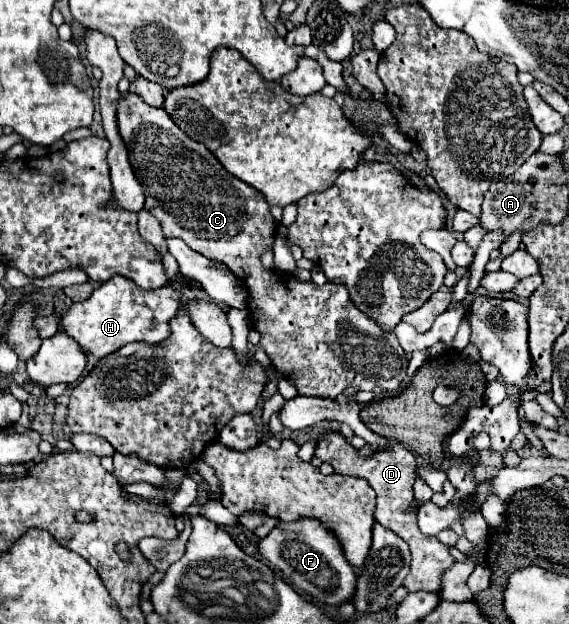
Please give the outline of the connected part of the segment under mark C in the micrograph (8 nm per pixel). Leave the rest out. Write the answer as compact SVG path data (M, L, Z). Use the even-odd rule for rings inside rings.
M136 94L128 98L128 104L118 104L116 122L120 138L128 148L132 170L144 188L144 208L160 222L166 238L184 240L192 250L202 252L206 258L228 266L232 274L236 274L236 278L246 284L250 292L248 310L252 314L254 328L262 334L260 342L274 368L296 386L298 394L336 398L346 388L356 388L370 390L380 396L400 386L400 382L406 378L408 358L398 344L398 338L392 332L380 330L380 326L370 322L366 314L360 314L360 310L352 306L348 290L344 290L340 282L326 282L322 288L318 288L312 282L298 282L290 274L262 268L260 256L272 248L274 232L278 226L270 214L270 204L266 202L264 194L226 172L226 168L206 146L192 142L184 132L180 132L172 118L168 118L164 108L144 104L144 100Z

